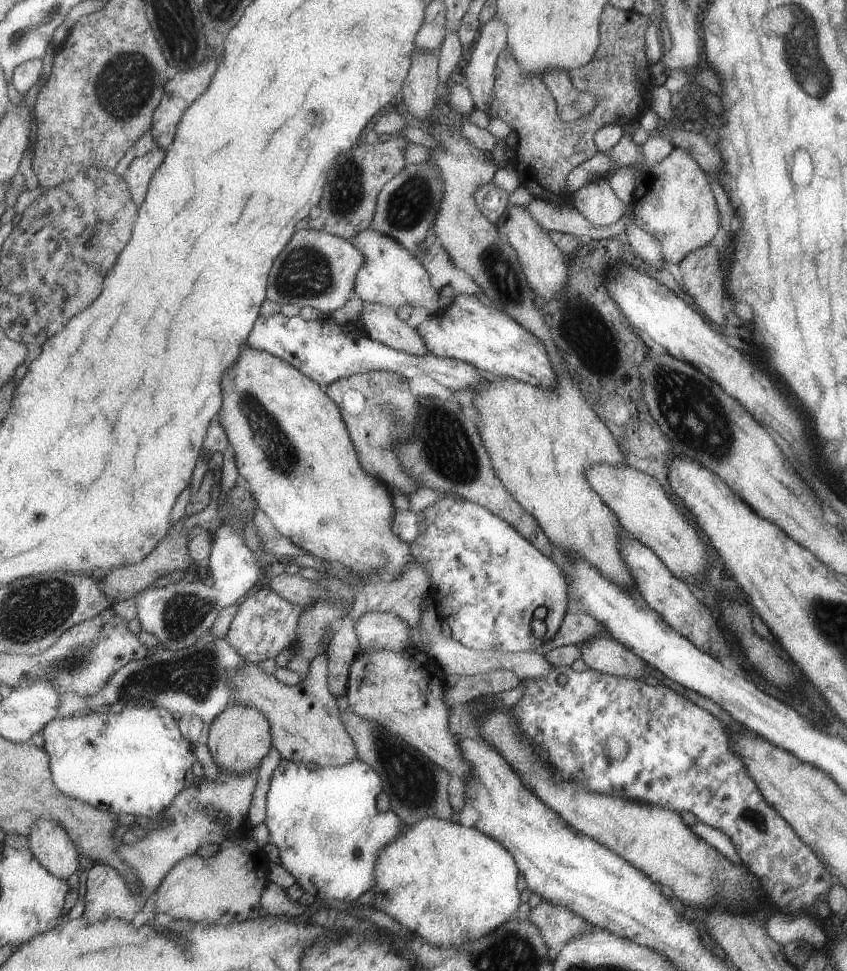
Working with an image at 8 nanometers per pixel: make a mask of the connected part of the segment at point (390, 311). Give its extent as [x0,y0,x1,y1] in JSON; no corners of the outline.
[361,304,431,358]

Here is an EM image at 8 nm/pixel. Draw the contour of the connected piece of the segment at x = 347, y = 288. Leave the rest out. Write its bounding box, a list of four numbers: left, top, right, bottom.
[269,230,367,318]

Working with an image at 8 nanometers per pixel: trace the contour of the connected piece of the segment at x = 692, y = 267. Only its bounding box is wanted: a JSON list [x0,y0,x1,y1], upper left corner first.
[679,240,723,324]

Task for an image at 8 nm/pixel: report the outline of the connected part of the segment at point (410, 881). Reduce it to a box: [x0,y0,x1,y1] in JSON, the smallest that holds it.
[371,818,523,948]

